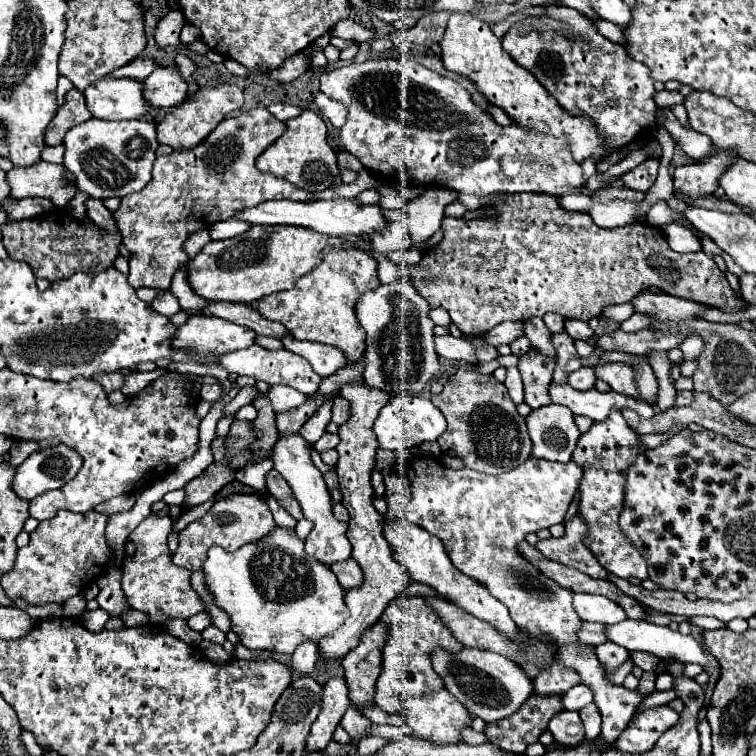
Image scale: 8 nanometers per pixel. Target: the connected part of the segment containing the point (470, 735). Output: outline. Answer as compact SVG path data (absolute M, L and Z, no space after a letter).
M466 728L460 733L460 741L461 740L470 745L478 745L487 742L483 732L476 732L470 728Z

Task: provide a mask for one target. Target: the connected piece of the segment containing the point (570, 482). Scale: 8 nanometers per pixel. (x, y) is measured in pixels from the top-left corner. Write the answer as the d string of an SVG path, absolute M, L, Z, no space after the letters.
M422 457L407 469L410 473L402 474L402 477L410 485L410 501L389 502L390 512L397 519L408 519L440 537L454 567L484 583L492 597L510 609L510 617L520 629L538 637L548 637L558 647L556 661L578 671L582 683L592 687L594 703L602 713L600 737L606 743L614 743L644 697L638 691L610 685L604 679L604 669L600 669L600 661L596 661L594 647L576 639L582 621L572 607L572 593L560 589L560 585L544 577L516 553L516 545L524 541L528 533L548 529L564 519L578 489L582 469L572 461L554 463L536 457L530 457L520 467L500 475L484 475L472 469L454 471L432 457Z

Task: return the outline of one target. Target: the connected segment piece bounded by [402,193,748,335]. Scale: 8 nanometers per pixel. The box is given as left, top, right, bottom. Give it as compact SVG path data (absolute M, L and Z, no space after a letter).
M544 193L508 195L506 201L492 205L492 209L498 211L498 217L488 221L442 219L442 241L424 251L420 263L402 267L404 281L412 281L414 289L430 307L444 307L452 323L456 323L464 335L486 333L502 321L526 321L546 313L588 321L598 317L606 305L632 301L632 297L648 287L660 287L668 295L710 305L726 313L738 313L748 307L748 303L732 291L712 257L704 251L688 255L672 251L662 231L656 227L630 223L616 229L602 229L586 213L566 211L558 205L556 197Z

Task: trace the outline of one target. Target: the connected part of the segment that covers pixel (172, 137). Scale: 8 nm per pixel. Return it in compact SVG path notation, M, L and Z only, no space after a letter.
M216 85L216 87L202 87L198 89L194 95L188 97L188 101L184 101L182 105L174 107L172 113L168 113L158 125L156 125L156 133L158 133L158 143L170 145L172 149L192 149L196 147L206 135L210 135L214 131L214 127L226 119L228 113L232 113L234 109L240 109L244 103L242 91L236 85Z

